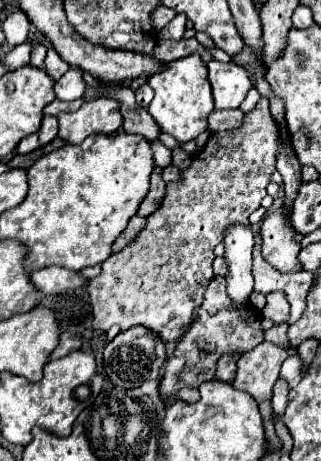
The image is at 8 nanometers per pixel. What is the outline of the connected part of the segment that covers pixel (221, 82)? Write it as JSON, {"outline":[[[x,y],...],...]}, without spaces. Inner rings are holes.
{"outline":[[[209,61],[209,81],[213,87],[215,109],[237,109],[245,99],[247,91],[253,87],[249,73],[235,63],[221,63]]]}

